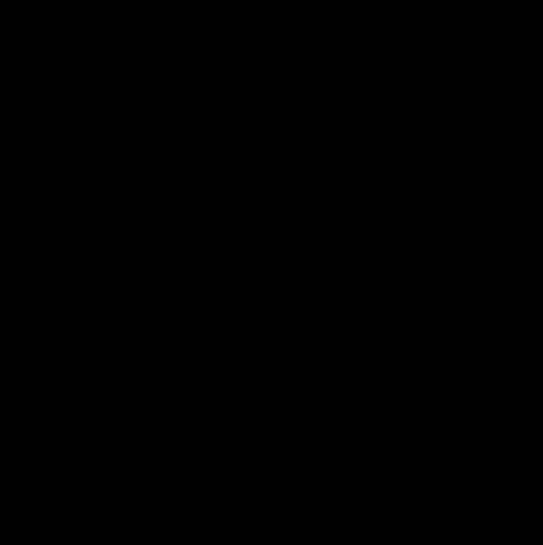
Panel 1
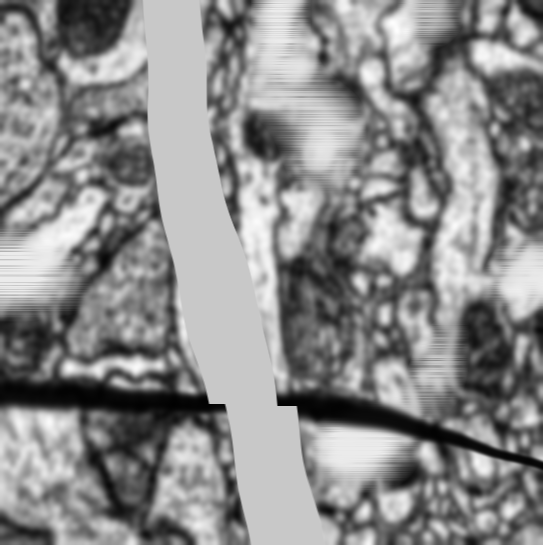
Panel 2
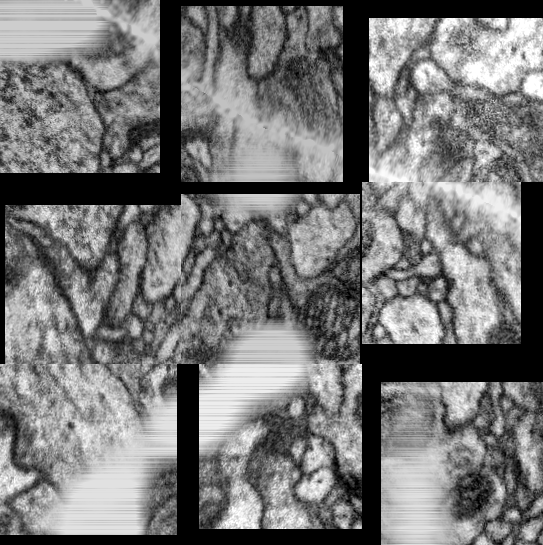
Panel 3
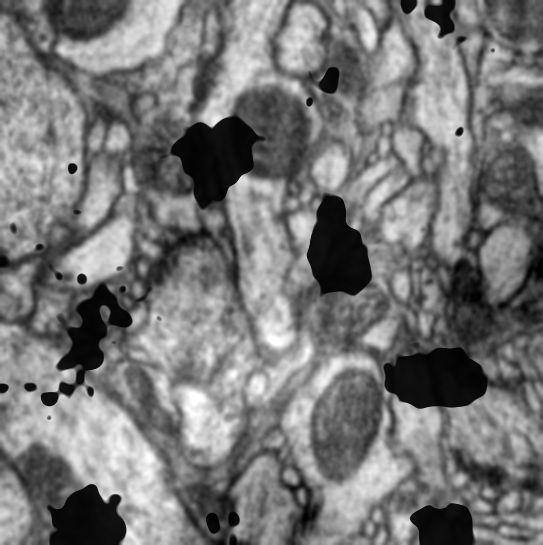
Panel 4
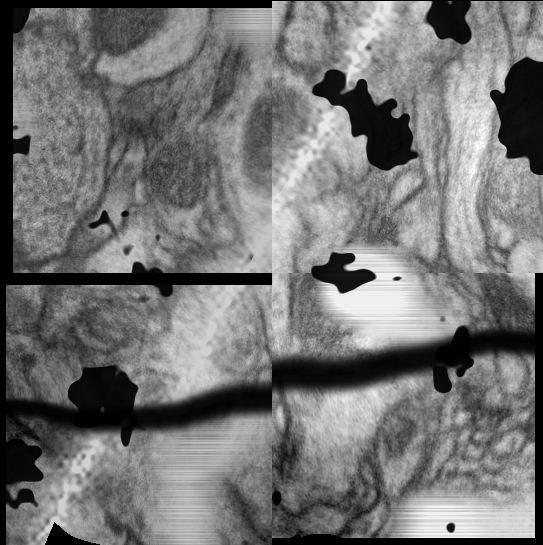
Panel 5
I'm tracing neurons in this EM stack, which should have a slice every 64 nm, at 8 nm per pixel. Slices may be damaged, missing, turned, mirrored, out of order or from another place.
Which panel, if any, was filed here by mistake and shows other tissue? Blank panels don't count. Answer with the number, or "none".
none

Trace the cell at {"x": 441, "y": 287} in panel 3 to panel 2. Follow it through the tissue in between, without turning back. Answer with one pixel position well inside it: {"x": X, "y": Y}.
{"x": 415, "y": 309}

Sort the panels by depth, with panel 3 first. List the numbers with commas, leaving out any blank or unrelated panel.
3, 2, 5, 4

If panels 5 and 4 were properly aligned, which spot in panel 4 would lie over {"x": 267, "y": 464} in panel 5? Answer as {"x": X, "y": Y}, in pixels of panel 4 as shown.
{"x": 278, "y": 519}

